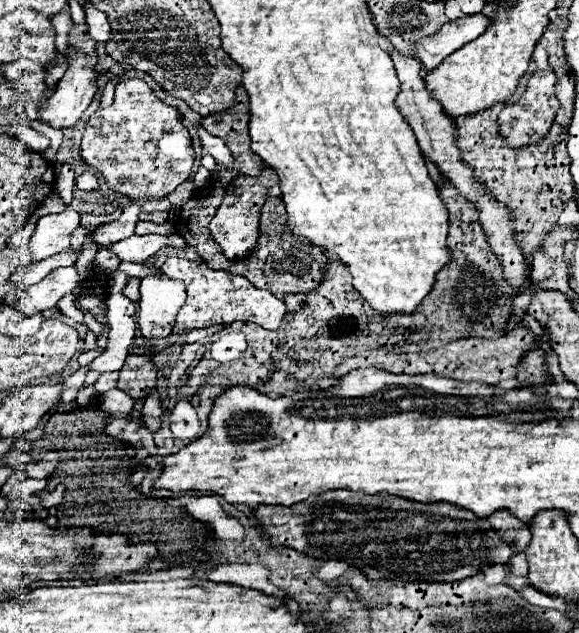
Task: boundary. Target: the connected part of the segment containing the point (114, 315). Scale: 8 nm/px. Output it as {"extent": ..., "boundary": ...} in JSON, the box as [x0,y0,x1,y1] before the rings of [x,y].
{"extent":[62,271,135,389],"boundary":[[[115,271],[111,273],[111,281],[109,281],[109,289],[107,289],[107,313],[109,313],[109,339],[107,339],[107,347],[105,351],[101,353],[101,357],[97,357],[93,363],[85,367],[81,367],[74,374],[65,378],[62,385],[62,389],[67,389],[71,387],[81,388],[86,372],[90,369],[95,371],[119,371],[125,363],[125,357],[129,355],[129,347],[133,343],[133,335],[135,335],[135,305],[131,303],[131,299],[127,299],[123,295],[123,289],[129,281],[129,275],[123,273],[123,271]]]}

